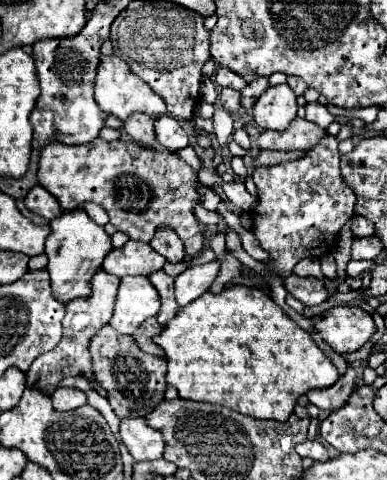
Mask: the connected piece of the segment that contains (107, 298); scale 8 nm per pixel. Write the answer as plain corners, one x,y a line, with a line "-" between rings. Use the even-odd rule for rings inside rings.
99,270
93,276
91,290
93,294
89,298
73,300
65,306
65,318
63,318
63,340
55,346
55,350
41,354
27,372
27,386
29,388
45,388
45,386
57,386
63,378
69,376
83,376
87,382
93,382
95,374
91,370
91,356
89,356
89,340
101,330
101,326
109,324
113,306
115,306
115,294
119,288
119,278

